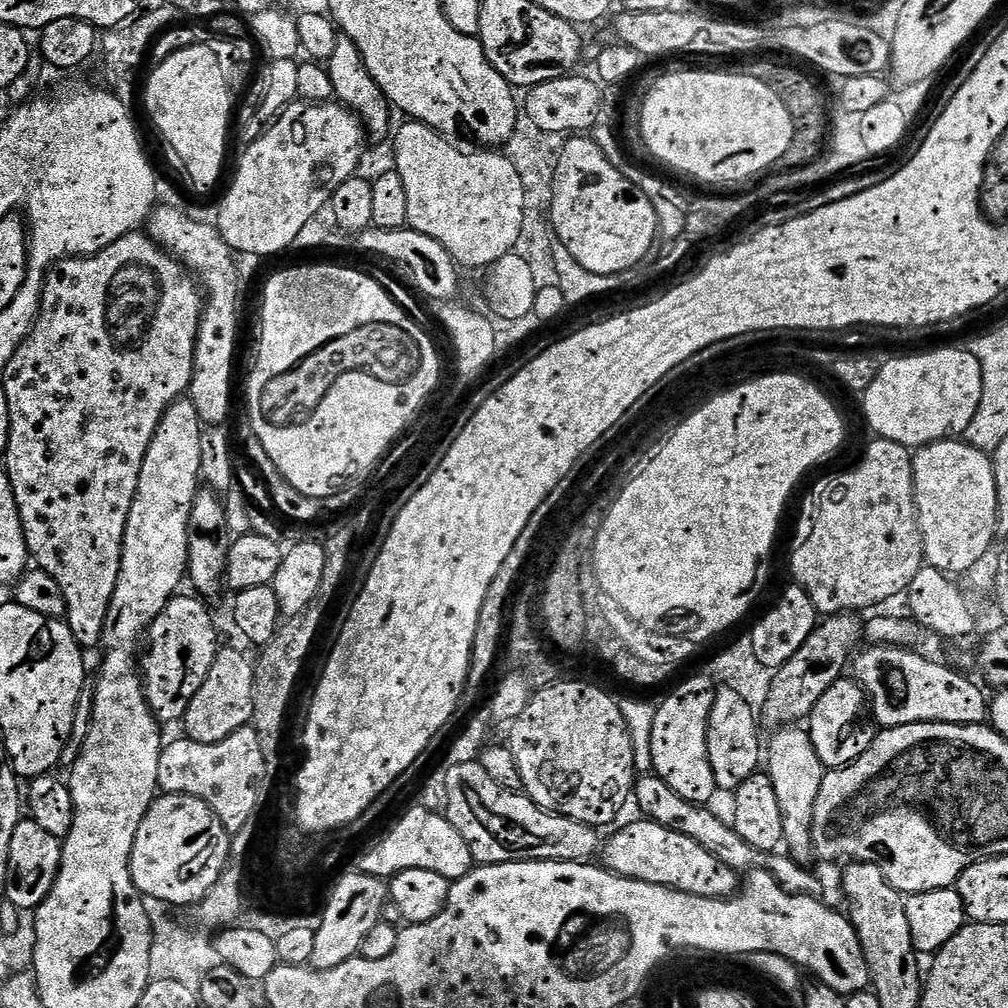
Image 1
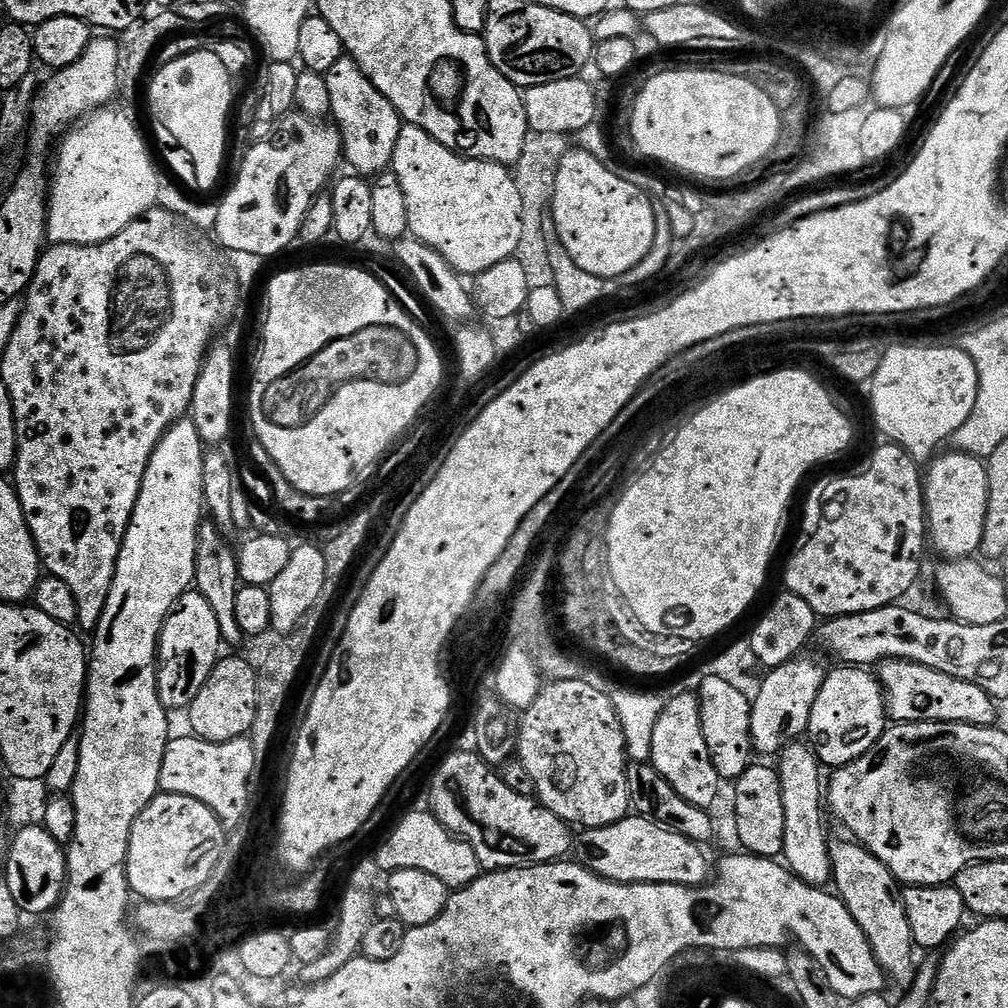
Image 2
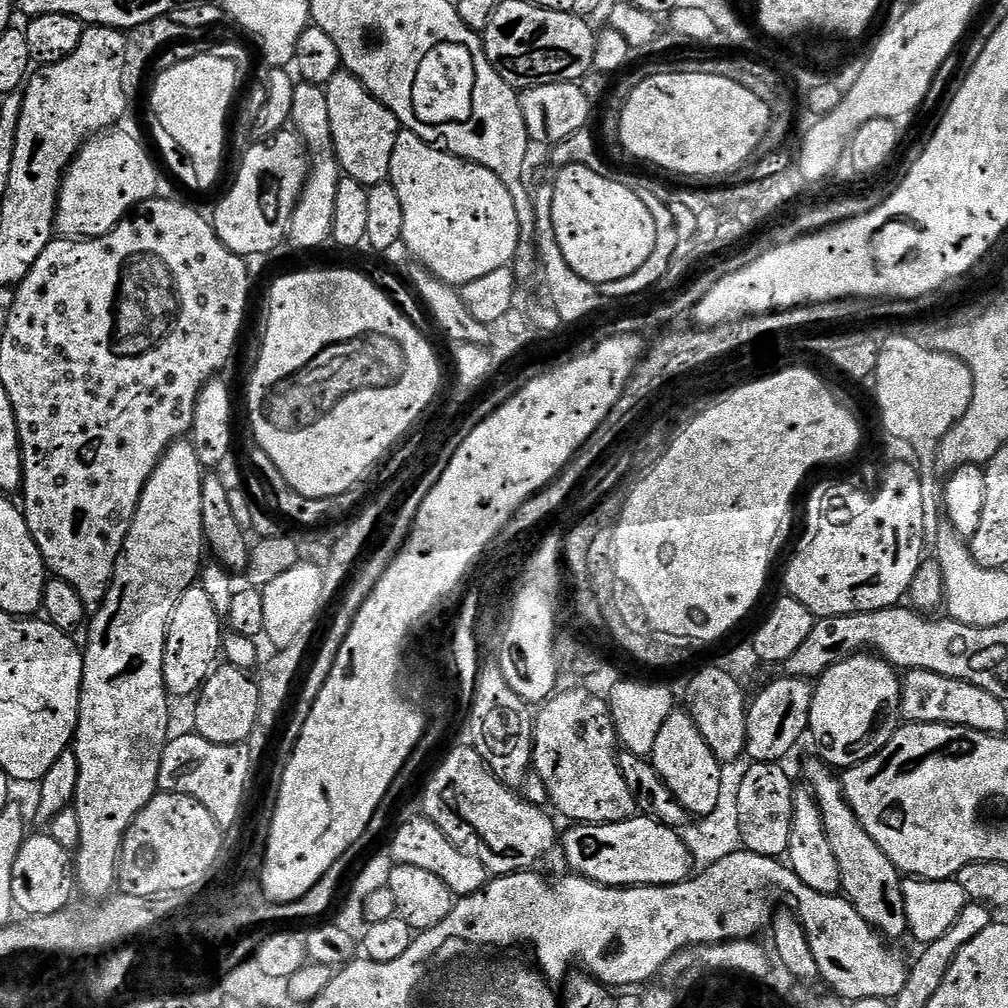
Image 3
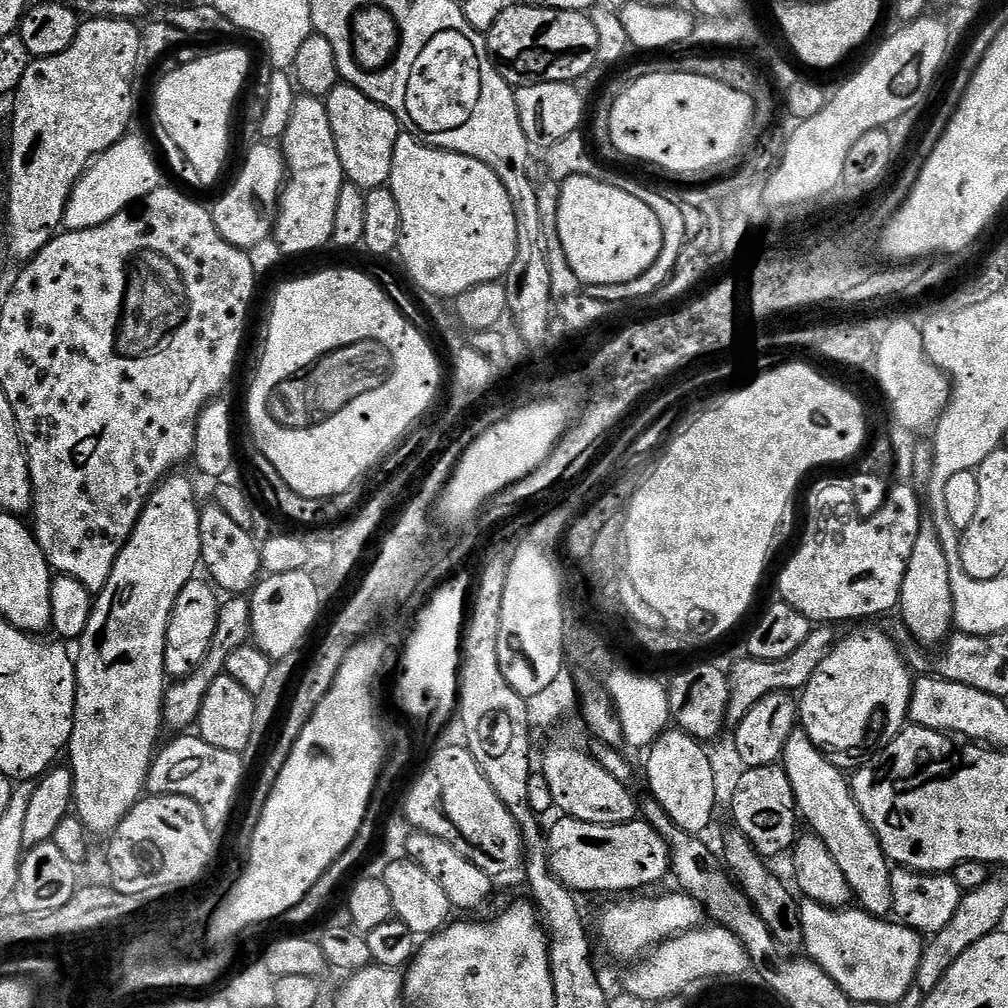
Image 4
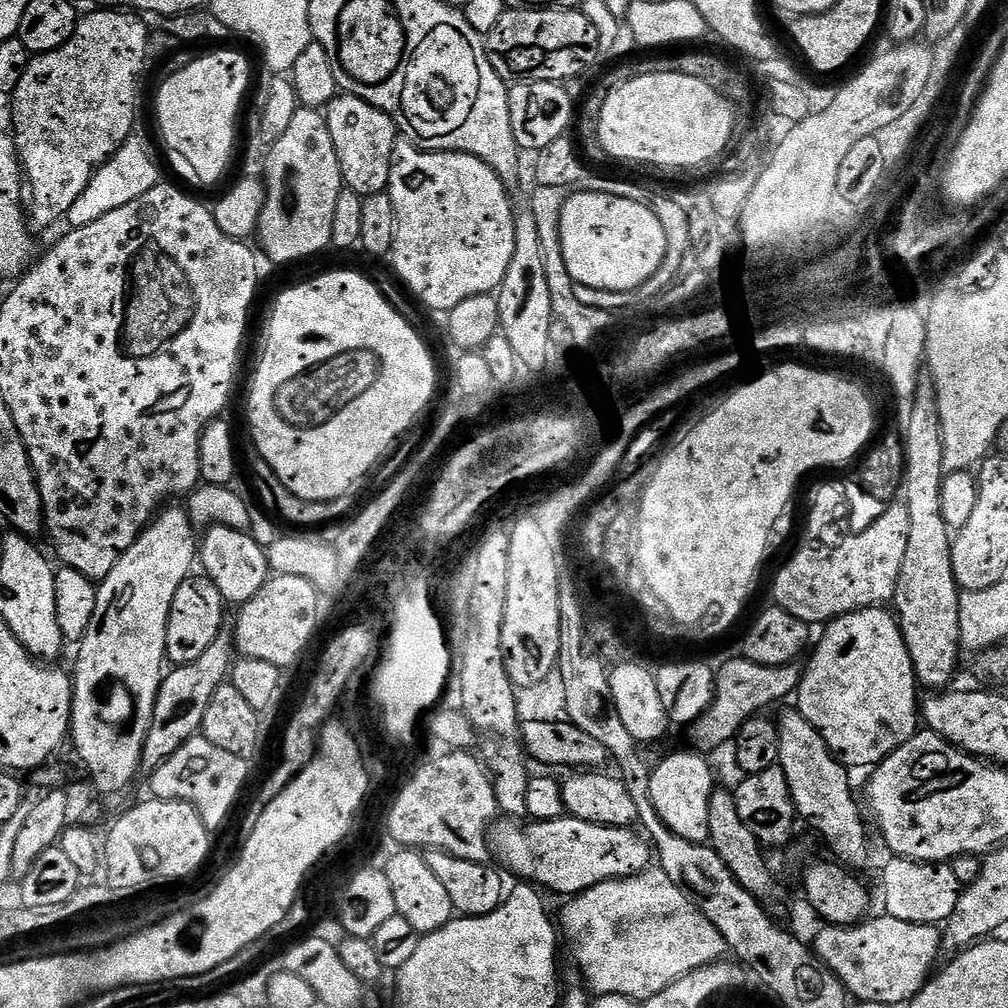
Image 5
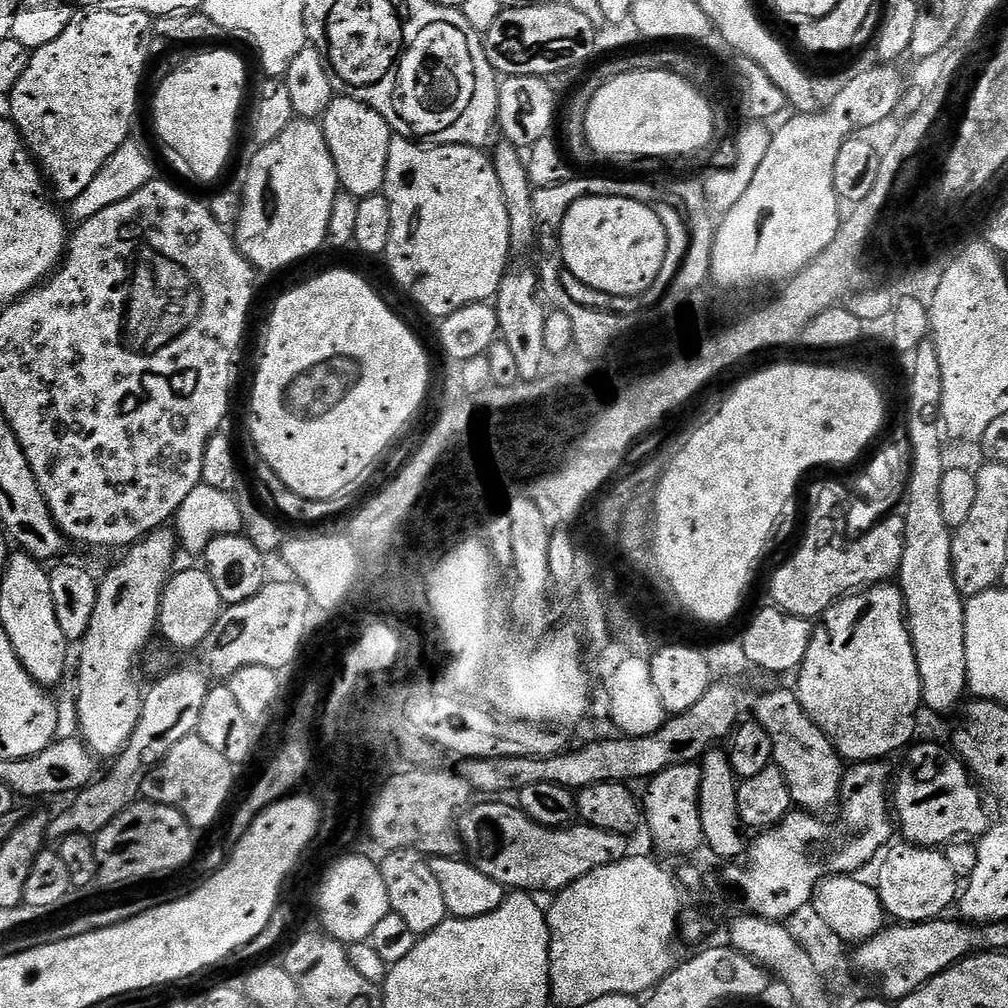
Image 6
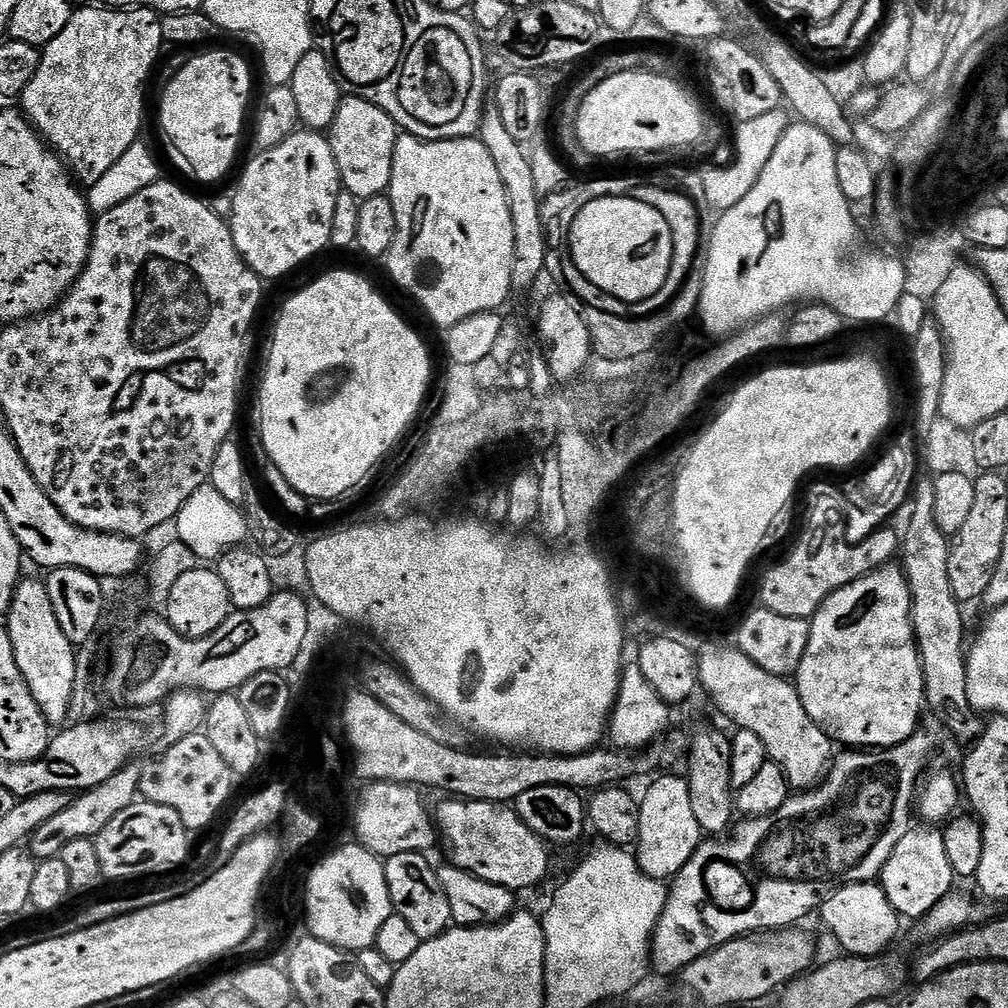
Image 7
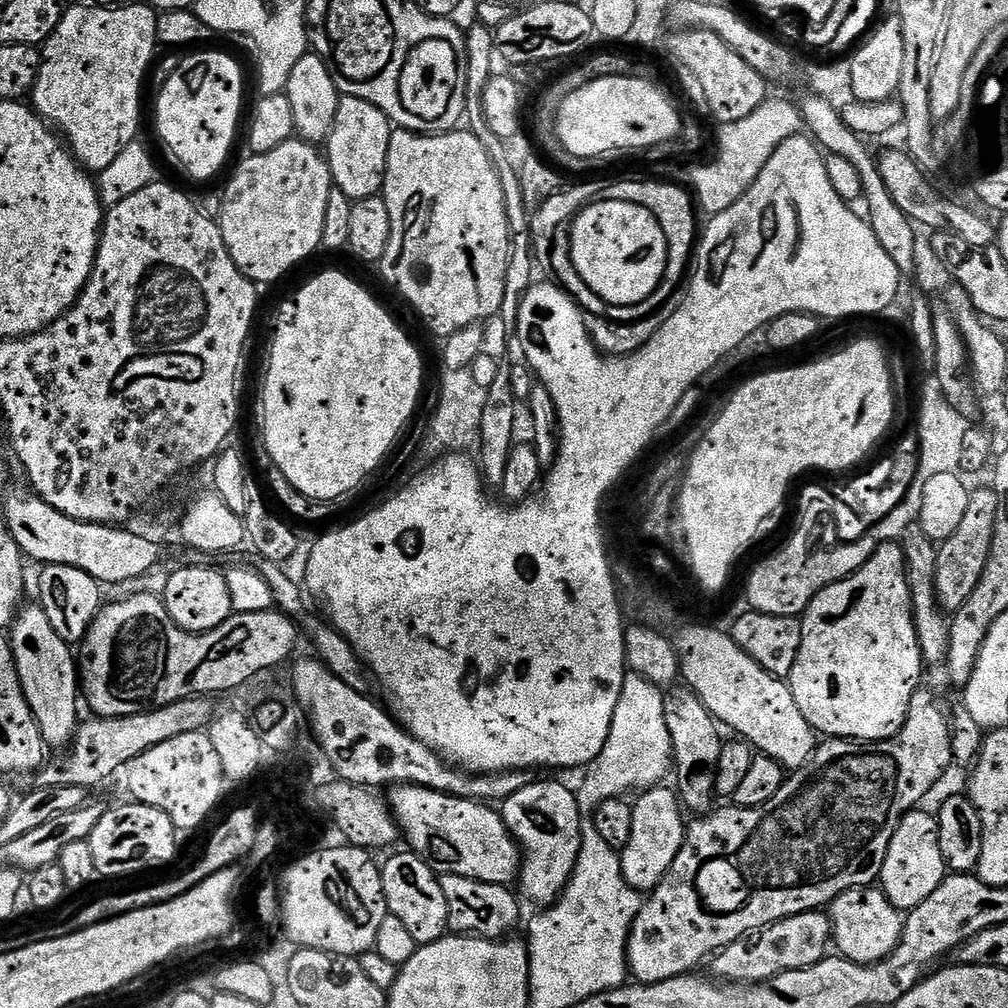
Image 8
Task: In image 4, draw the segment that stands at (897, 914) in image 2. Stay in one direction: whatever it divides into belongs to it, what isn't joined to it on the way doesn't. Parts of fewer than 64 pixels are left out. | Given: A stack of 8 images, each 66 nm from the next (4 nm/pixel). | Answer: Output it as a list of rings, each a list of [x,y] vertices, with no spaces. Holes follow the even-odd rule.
[[[803,730],[790,734],[782,757],[782,766],[790,778],[799,815],[809,824],[811,835],[826,842],[830,858],[838,862],[846,882],[850,882],[855,903],[872,916],[888,918],[893,915],[892,868],[884,855],[880,839],[871,824],[866,822],[862,810],[852,793],[849,777],[823,752],[810,742]]]

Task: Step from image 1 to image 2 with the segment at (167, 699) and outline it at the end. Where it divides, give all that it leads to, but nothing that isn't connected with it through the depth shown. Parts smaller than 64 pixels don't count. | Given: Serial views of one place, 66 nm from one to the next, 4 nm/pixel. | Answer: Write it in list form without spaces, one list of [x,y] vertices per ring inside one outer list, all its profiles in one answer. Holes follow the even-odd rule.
[[[190,590],[166,618],[160,631],[160,651],[156,665],[156,689],[160,701],[169,710],[187,710],[198,698],[198,690],[206,686],[206,678],[210,678],[210,670],[214,670],[217,660],[221,659],[222,641],[218,618],[214,618],[214,610],[210,610],[210,602],[202,598],[202,594]]]

